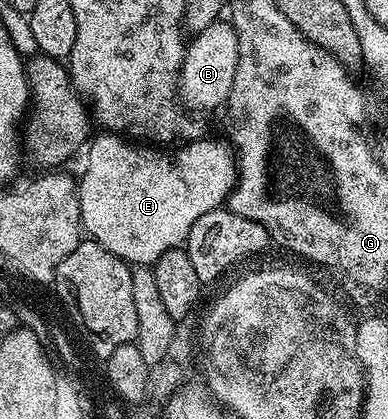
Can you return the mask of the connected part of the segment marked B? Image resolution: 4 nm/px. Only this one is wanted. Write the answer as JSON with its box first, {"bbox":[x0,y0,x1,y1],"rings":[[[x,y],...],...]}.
{"bbox":[178,18,238,114],"rings":[[[219,18],[212,26],[204,26],[204,30],[193,33],[186,45],[184,62],[178,75],[181,103],[198,114],[202,114],[205,108],[221,109],[230,96],[232,82],[236,78],[237,61],[238,39],[233,24]]]}

